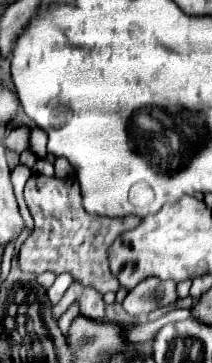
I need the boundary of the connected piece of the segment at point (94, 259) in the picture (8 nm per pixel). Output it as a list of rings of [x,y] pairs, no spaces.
[[[32,174],[24,188],[24,200],[34,218],[34,232],[20,246],[20,268],[26,272],[42,274],[42,272],[70,272],[84,286],[94,286],[102,294],[116,292],[120,288],[118,280],[110,272],[108,252],[110,244],[126,232],[128,228],[136,228],[140,218],[106,218],[98,214],[88,214],[82,208],[82,196],[78,188],[78,180],[74,176],[68,178],[48,178],[44,174]]]

